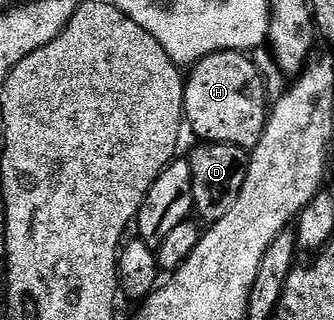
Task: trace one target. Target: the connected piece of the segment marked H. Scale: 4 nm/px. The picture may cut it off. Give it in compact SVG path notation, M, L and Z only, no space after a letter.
M221 48L212 54L204 54L200 62L190 67L183 83L183 117L189 130L199 137L200 143L233 144L250 152L261 140L263 129L267 127L268 113L267 83L259 75L259 70L248 55L246 58L239 50Z

